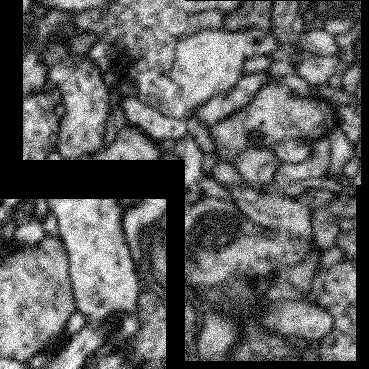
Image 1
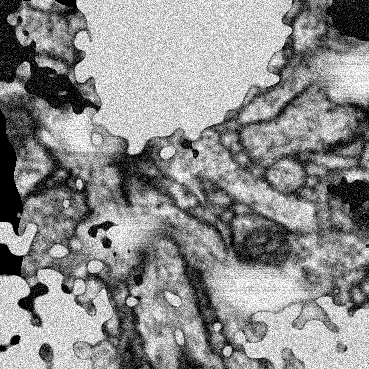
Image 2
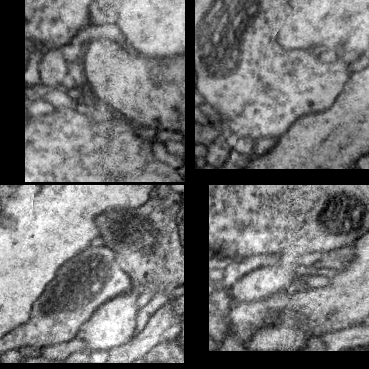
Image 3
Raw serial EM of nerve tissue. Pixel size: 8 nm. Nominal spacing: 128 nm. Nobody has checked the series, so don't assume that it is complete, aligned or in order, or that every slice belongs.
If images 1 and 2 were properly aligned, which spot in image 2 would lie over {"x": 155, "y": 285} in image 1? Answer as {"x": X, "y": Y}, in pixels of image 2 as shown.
{"x": 227, "y": 316}

